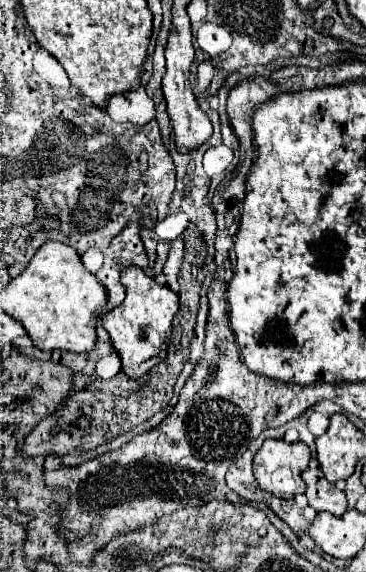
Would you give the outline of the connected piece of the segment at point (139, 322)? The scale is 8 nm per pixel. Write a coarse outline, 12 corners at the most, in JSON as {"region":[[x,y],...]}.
{"region":[[135,266],[103,316],[121,370],[165,360],[179,296]]}

